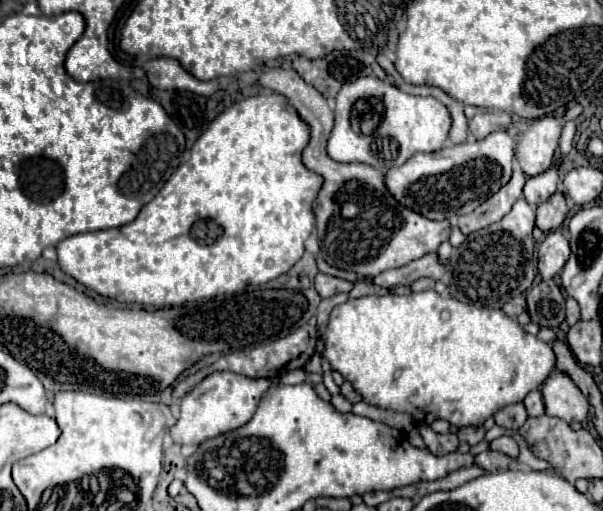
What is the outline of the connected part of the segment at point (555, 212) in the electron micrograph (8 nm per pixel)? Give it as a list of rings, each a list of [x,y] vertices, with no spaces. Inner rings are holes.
[[[559,188],[549,200],[545,200],[543,204],[537,206],[537,226],[543,232],[555,230],[555,228],[561,226],[567,212],[569,212],[567,198],[565,198],[565,192]]]

